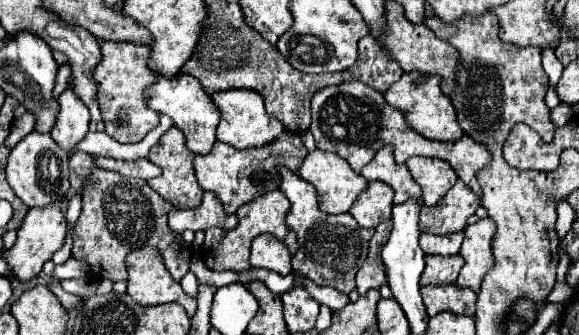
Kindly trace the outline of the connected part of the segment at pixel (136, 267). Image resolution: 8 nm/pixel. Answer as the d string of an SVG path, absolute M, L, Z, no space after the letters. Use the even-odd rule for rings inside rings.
M143 247L143 249L135 249L127 255L127 273L129 273L129 279L127 279L127 293L133 297L135 303L143 305L143 307L149 307L149 305L163 305L163 303L169 303L169 301L175 301L179 305L185 307L185 311L189 313L189 317L195 315L197 311L197 297L189 297L181 283L177 283L169 271L165 269L157 249L149 249L149 247Z

